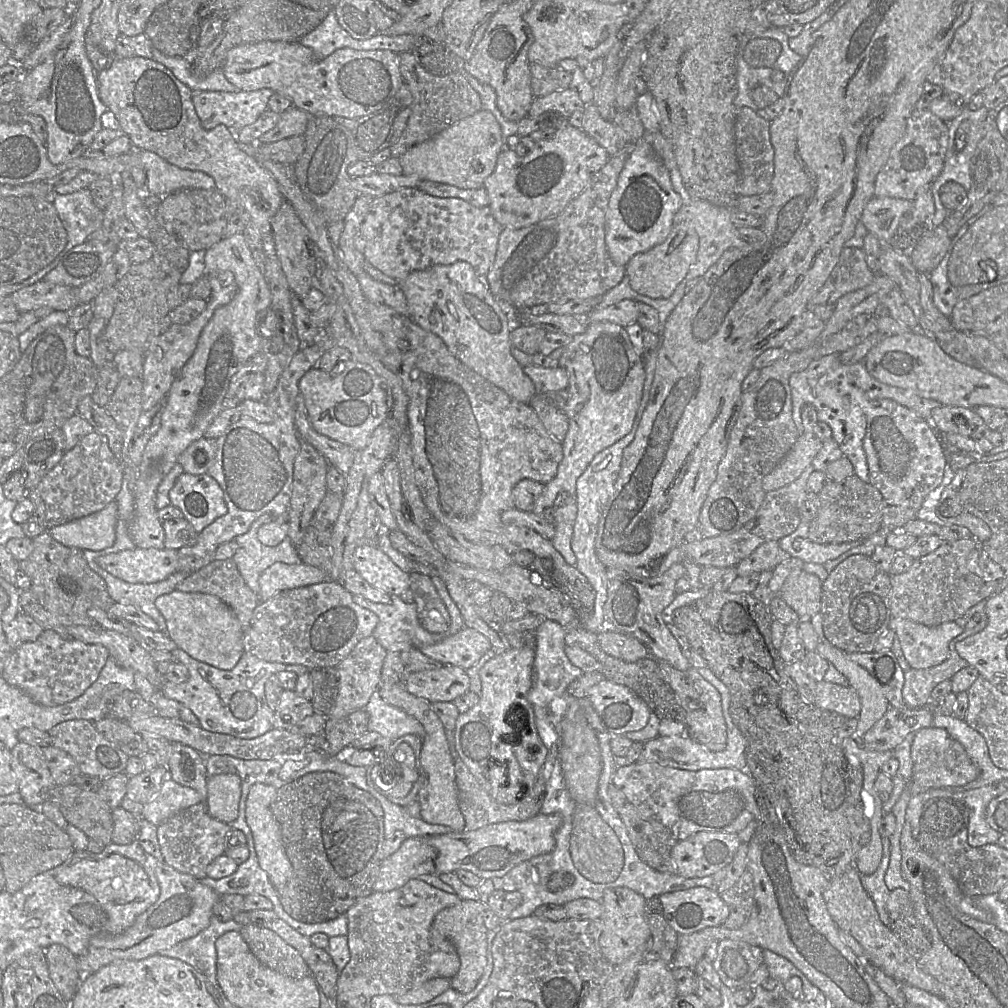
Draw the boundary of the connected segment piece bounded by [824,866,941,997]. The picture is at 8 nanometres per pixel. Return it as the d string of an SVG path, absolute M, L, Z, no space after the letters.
M855 866L840 877L830 879L830 884L824 892L824 900L838 928L849 933L864 948L867 963L882 970L899 983L906 983L941 997L937 980L919 967L918 958L907 949L892 929L880 920L875 904L862 886L861 874Z

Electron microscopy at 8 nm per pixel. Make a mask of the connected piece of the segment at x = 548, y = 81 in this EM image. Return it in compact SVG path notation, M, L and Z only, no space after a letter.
M530 64L531 91L533 96L542 97L554 91L569 88L572 74L558 67Z

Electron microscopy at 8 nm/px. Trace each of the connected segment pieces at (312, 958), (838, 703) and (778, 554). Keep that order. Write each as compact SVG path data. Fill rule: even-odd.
M307 947L301 952L320 992L327 998L335 998L336 983L340 972L325 949Z
M824 680L817 683L814 704L819 708L836 712L847 719L857 718L861 711L860 698L854 688Z
M767 541L739 562L736 566L737 575L748 576L754 572L761 573L766 570L773 570L778 564L790 557L786 551L781 549L778 541Z

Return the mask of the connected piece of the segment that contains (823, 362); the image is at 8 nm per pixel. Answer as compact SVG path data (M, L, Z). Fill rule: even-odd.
M837 353L816 358L805 370L792 373L789 385L792 418L799 434L804 433L801 409L804 405L812 405L817 411L818 421L827 423L832 429L832 438L851 461L854 473L867 483L869 483L869 470L863 439L866 433L866 407L869 403L874 400L891 399L913 410L923 419L930 417L931 411L941 406L938 401L921 397L911 390L891 386L873 378L867 371L864 360L852 365L842 364Z

